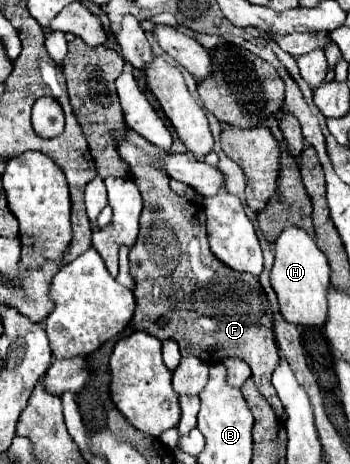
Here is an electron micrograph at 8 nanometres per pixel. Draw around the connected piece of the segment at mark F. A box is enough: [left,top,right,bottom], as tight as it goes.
[115,127,283,415]

